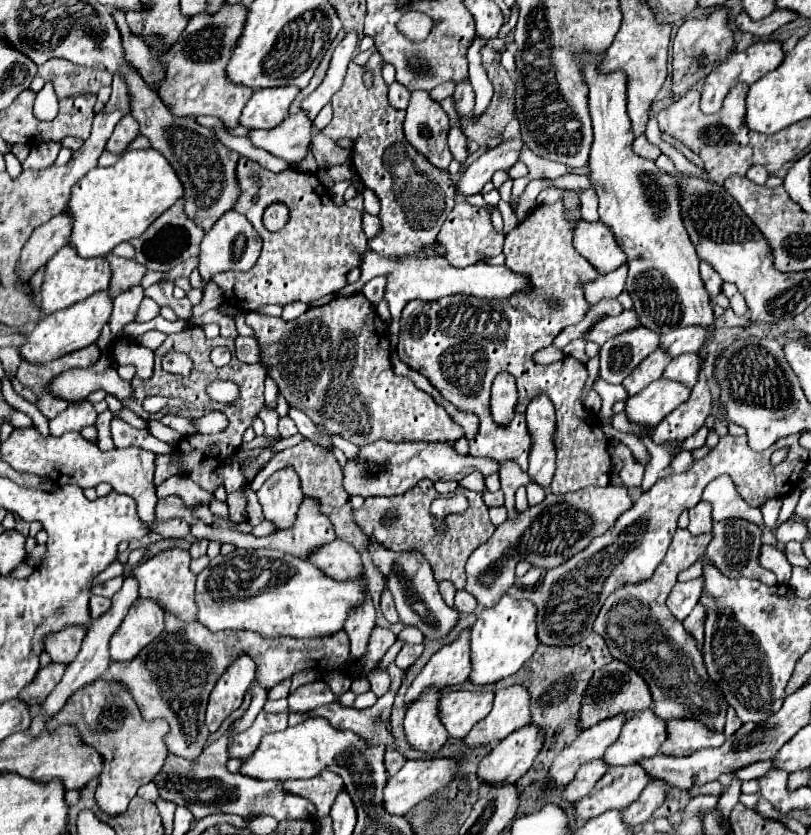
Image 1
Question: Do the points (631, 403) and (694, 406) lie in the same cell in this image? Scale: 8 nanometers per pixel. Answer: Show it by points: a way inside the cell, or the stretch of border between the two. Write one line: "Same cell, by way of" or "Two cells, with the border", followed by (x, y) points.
Two cells, with the border (650, 434), (672, 410), (678, 408), (680, 404), (683, 404), (690, 397), (691, 389)

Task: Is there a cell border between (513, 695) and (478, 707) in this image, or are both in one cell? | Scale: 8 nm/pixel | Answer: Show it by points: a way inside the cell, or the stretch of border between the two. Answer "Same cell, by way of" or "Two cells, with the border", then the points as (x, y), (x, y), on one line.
Two cells, with the border (464, 739), (480, 720), (483, 720), (490, 714), (493, 708), (495, 691)

